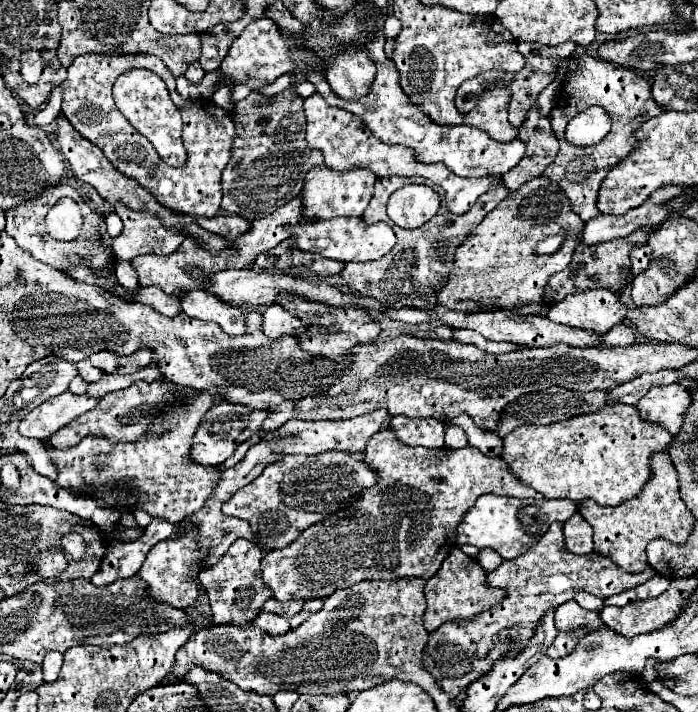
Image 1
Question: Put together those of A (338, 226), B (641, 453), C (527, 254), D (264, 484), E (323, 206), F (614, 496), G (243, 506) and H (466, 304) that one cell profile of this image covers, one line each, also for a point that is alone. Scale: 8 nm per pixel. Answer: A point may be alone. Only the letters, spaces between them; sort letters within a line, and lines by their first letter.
A
B F
C H
D G
E

